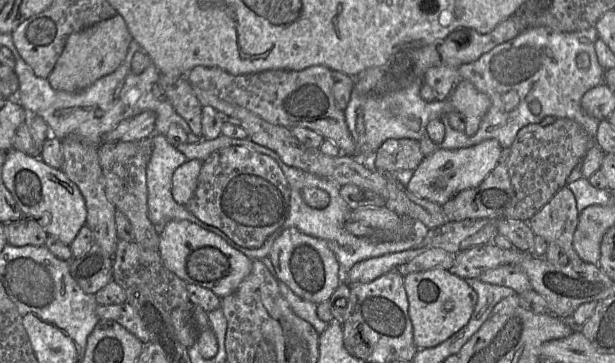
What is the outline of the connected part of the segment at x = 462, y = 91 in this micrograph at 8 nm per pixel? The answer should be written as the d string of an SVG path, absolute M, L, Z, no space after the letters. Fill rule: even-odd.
M459 80L448 99L454 111L463 114L465 117L464 133L468 136L474 135L491 106L490 98L476 89L471 82Z

